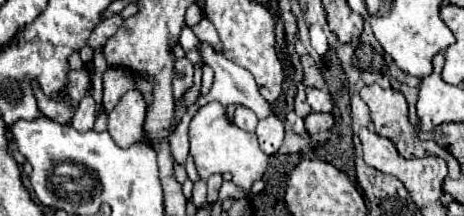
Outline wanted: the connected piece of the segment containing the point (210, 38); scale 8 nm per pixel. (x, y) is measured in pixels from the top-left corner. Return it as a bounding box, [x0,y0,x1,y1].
[193,17,223,53]

